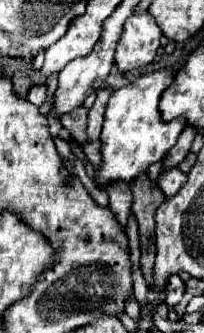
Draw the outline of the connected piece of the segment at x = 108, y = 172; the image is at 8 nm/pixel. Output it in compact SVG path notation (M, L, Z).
M163 67L151 73L145 73L137 77L131 85L111 93L105 109L103 131L101 131L103 163L101 163L101 169L95 173L97 177L95 183L99 187L113 179L123 179L125 183L131 183L135 177L145 173L151 163L159 161L175 145L187 121L183 117L177 117L171 123L167 123L161 119L161 111L159 111L159 99L163 91L171 87L175 75L177 75L175 69Z

